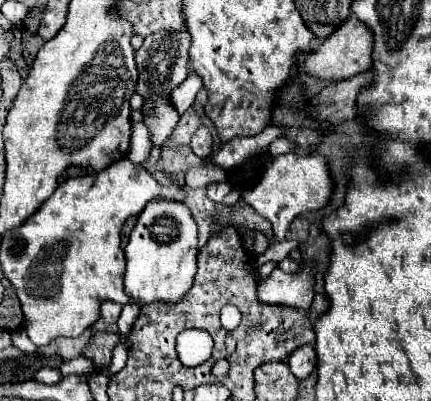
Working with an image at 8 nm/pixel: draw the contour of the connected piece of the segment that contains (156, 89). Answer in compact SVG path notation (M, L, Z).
M156 32L144 38L142 48L136 52L136 66L138 66L138 84L136 92L146 100L144 110L144 124L152 134L152 144L162 146L170 132L174 130L176 122L180 120L178 112L170 106L168 94L188 76L188 48L190 48L190 34L188 32Z

